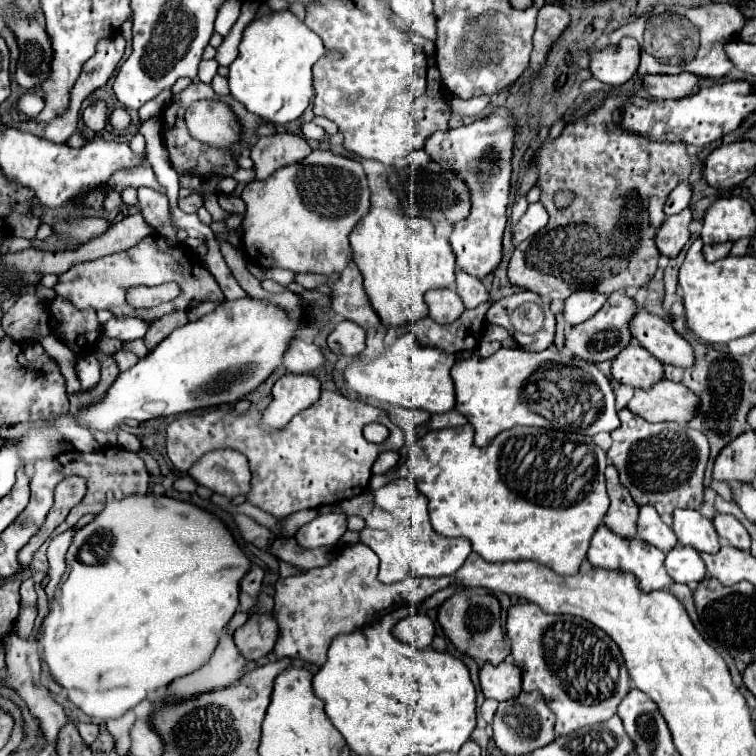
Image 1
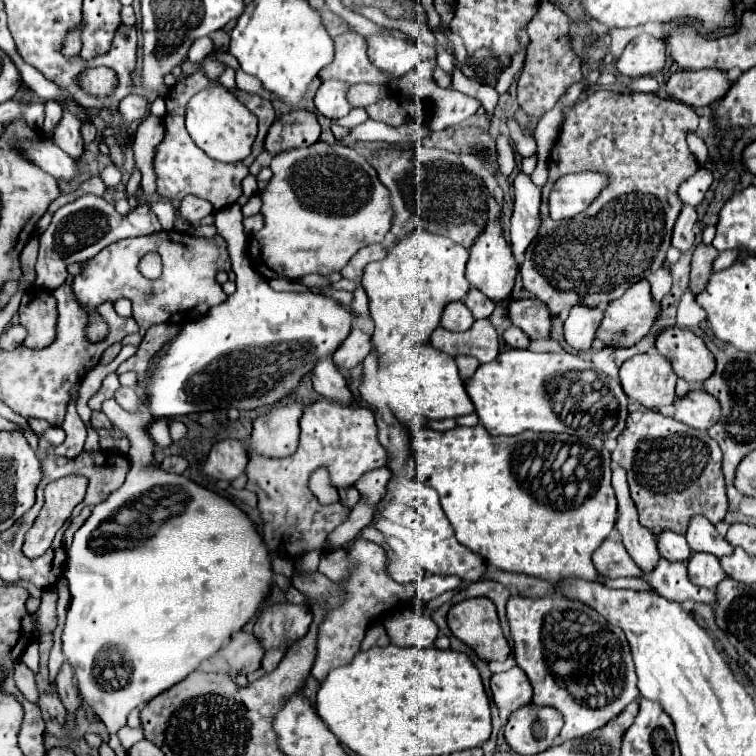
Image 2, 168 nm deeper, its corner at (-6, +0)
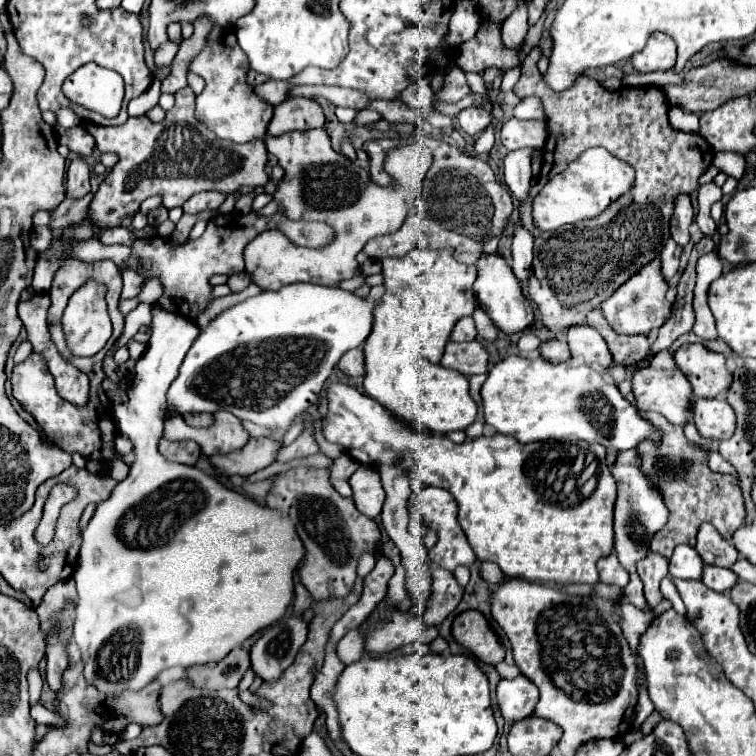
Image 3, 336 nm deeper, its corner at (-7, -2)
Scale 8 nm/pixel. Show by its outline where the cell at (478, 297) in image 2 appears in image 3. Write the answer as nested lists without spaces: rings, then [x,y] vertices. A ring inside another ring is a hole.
[[[477,307],[477,311],[473,313],[473,319],[475,319],[475,325],[477,325],[477,331],[479,331],[479,337],[485,339],[485,341],[495,341],[497,339],[497,327],[493,325],[493,321],[489,319],[489,315]]]

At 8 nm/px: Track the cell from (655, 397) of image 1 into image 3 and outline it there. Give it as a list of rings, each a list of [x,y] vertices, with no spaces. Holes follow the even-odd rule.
[[[697,399],[693,403],[697,431],[709,439],[729,439],[735,433],[737,415],[725,399]]]

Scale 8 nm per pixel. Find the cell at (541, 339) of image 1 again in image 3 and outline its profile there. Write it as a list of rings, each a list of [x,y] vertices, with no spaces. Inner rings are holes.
[[[487,255],[477,261],[477,267],[479,267],[479,275],[475,281],[475,295],[479,305],[489,313],[495,327],[503,333],[519,333],[527,329],[533,323],[533,307],[521,293],[521,285],[515,279],[507,261],[499,255]]]

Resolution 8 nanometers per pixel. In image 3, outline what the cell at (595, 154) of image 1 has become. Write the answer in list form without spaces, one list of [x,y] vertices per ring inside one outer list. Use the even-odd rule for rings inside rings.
[[[535,47],[531,53],[521,61],[521,77],[513,87],[513,93],[521,99],[527,95],[535,95],[543,99],[545,113],[549,115],[549,139],[543,147],[543,169],[537,177],[537,183],[529,189],[529,197],[519,205],[521,225],[533,235],[535,249],[533,249],[533,269],[529,275],[529,297],[537,303],[537,311],[541,315],[541,323],[557,333],[565,333],[569,327],[579,325],[585,321],[585,315],[601,305],[613,291],[625,283],[633,271],[641,265],[649,263],[649,259],[657,257],[665,241],[669,239],[669,219],[673,215],[673,199],[679,193],[691,193],[699,187],[699,175],[711,165],[713,149],[699,133],[681,133],[669,125],[669,101],[661,87],[647,85],[647,87],[621,87],[619,91],[607,91],[601,87],[599,81],[591,77],[581,77],[575,87],[569,91],[549,91],[545,83],[541,83],[541,73],[537,69],[537,61],[541,57],[541,49]],[[589,147],[605,147],[607,151],[617,151],[617,157],[627,161],[635,171],[637,179],[633,189],[623,195],[617,203],[607,207],[597,219],[585,219],[557,231],[541,231],[531,221],[531,199],[539,193],[539,189],[557,173],[567,169],[571,161],[575,161],[585,149]]]

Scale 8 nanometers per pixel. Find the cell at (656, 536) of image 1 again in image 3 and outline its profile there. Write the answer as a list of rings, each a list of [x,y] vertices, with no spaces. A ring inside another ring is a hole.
[[[689,545],[677,547],[669,563],[669,575],[677,579],[701,579],[701,573],[703,561],[699,559],[697,551]]]

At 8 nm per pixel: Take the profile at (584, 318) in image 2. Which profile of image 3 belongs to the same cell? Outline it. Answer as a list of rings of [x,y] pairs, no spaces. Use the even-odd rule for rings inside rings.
[[[577,325],[567,331],[567,343],[573,357],[581,357],[587,365],[599,365],[609,369],[613,365],[613,355],[601,337],[601,333],[589,325]]]

